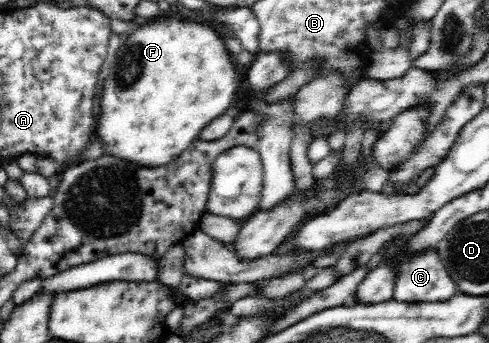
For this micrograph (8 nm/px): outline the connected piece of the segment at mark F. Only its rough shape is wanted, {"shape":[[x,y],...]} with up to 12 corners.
{"shape":[[143,20],[104,79],[96,140],[148,167],[231,108],[222,32]]}

